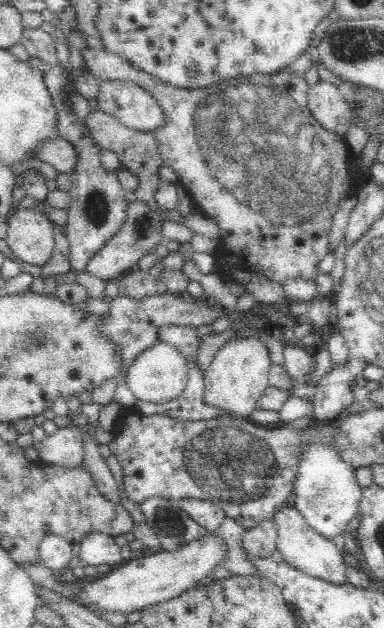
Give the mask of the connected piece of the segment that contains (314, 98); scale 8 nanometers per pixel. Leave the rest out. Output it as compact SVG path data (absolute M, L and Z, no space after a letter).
M318 81L308 91L308 109L324 129L342 136L350 129L351 107L335 84Z

